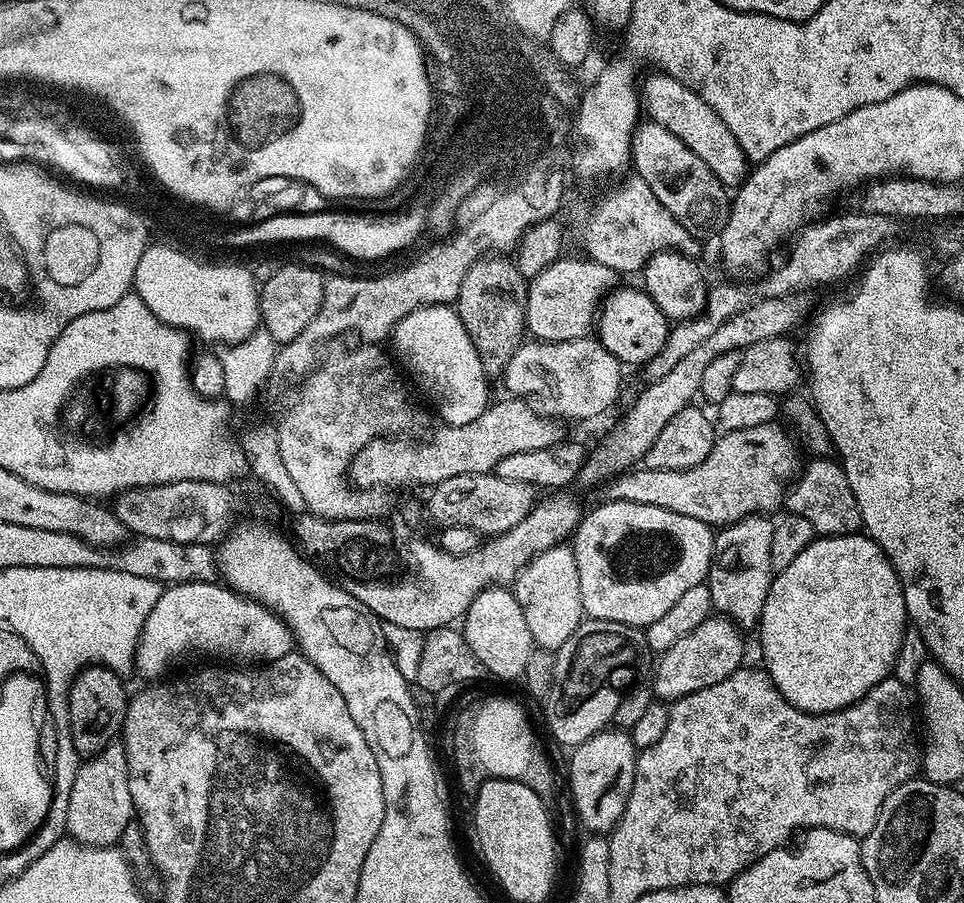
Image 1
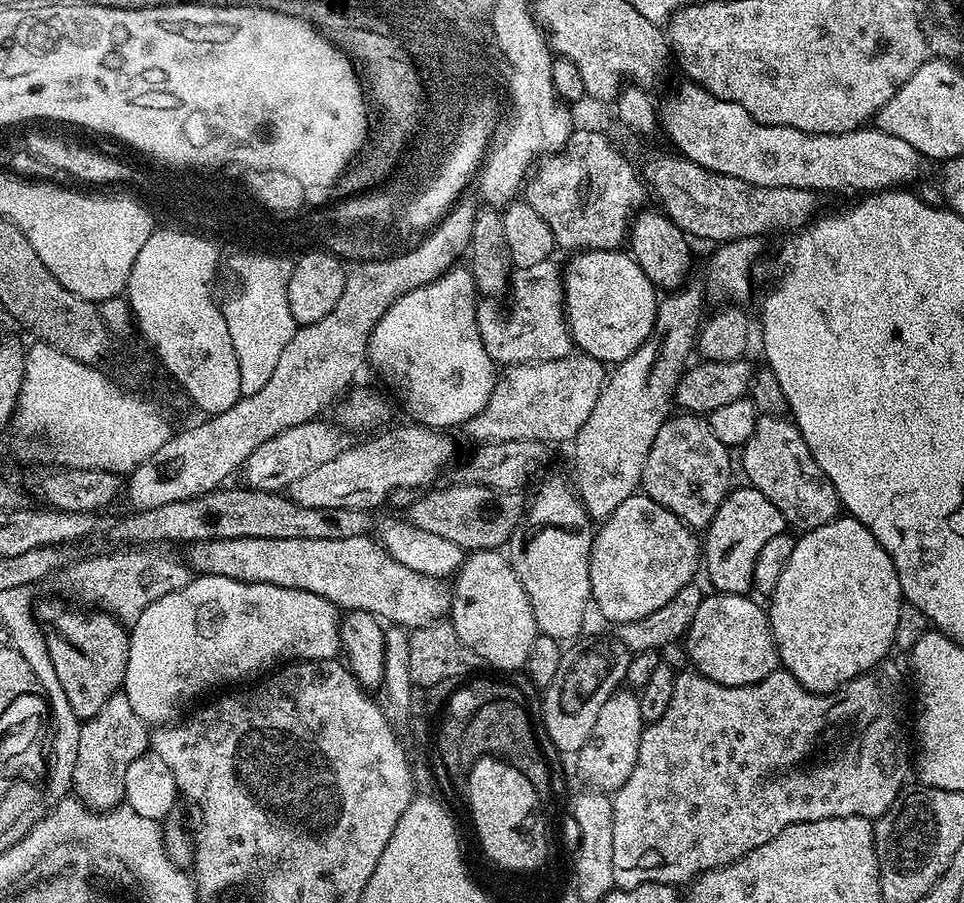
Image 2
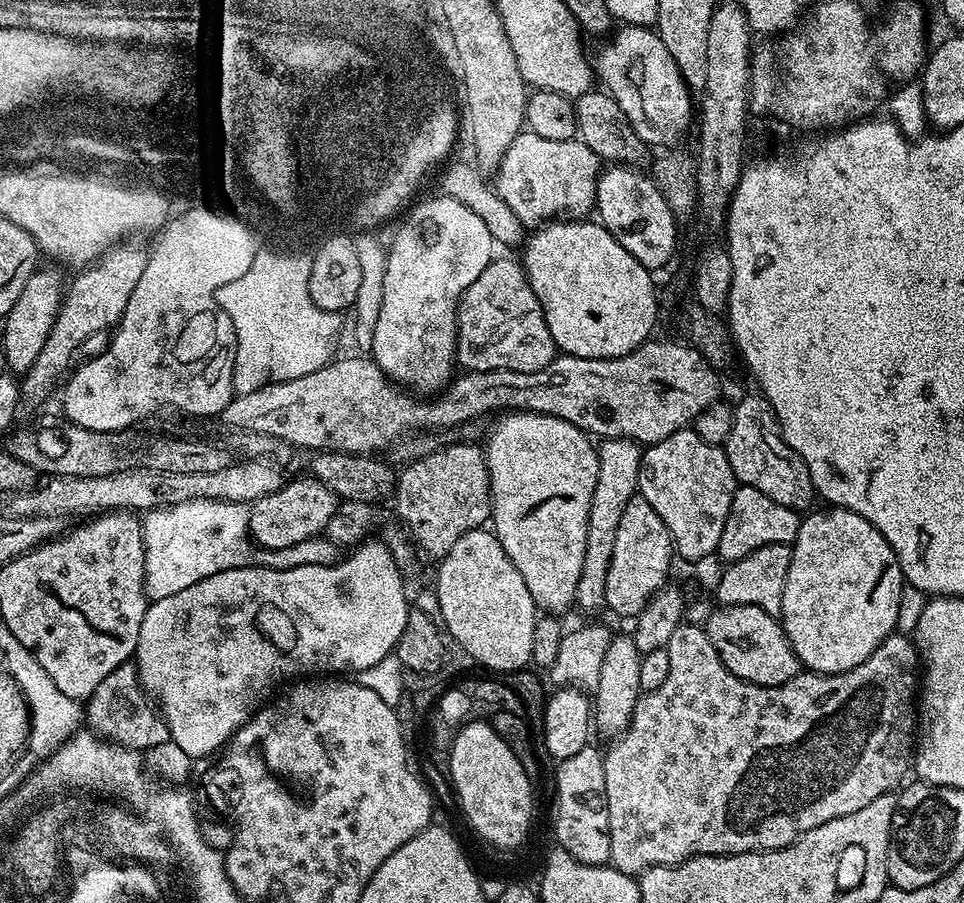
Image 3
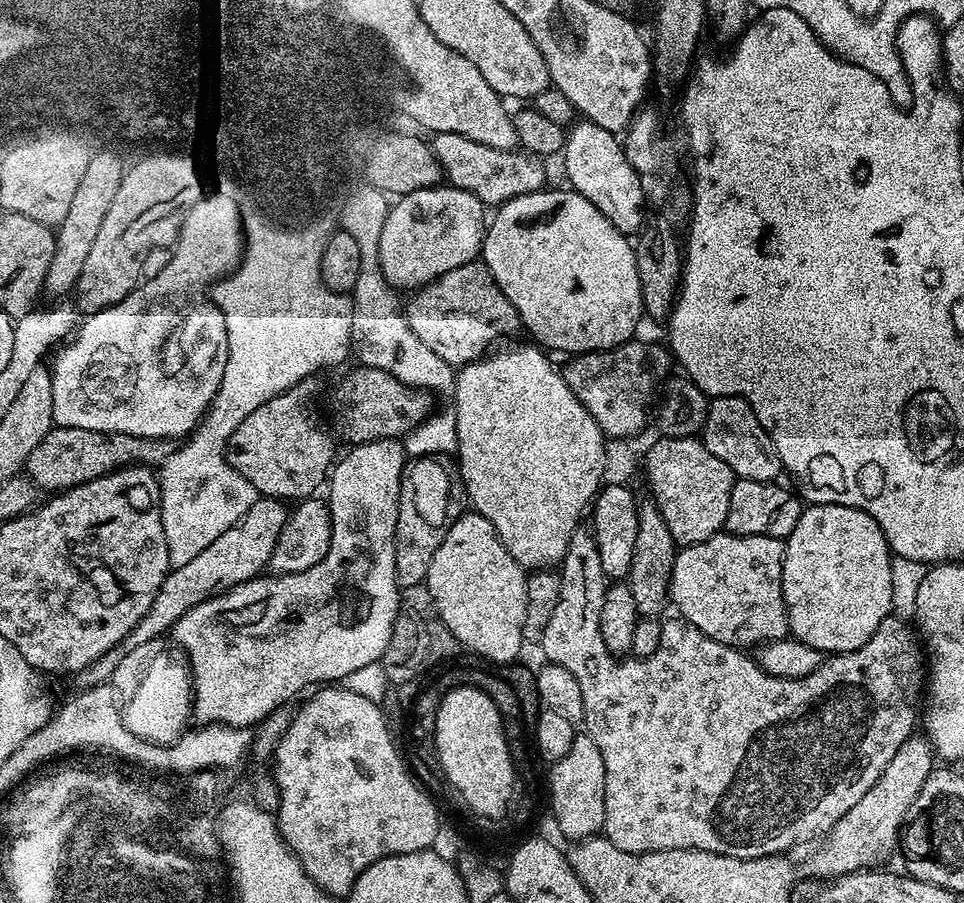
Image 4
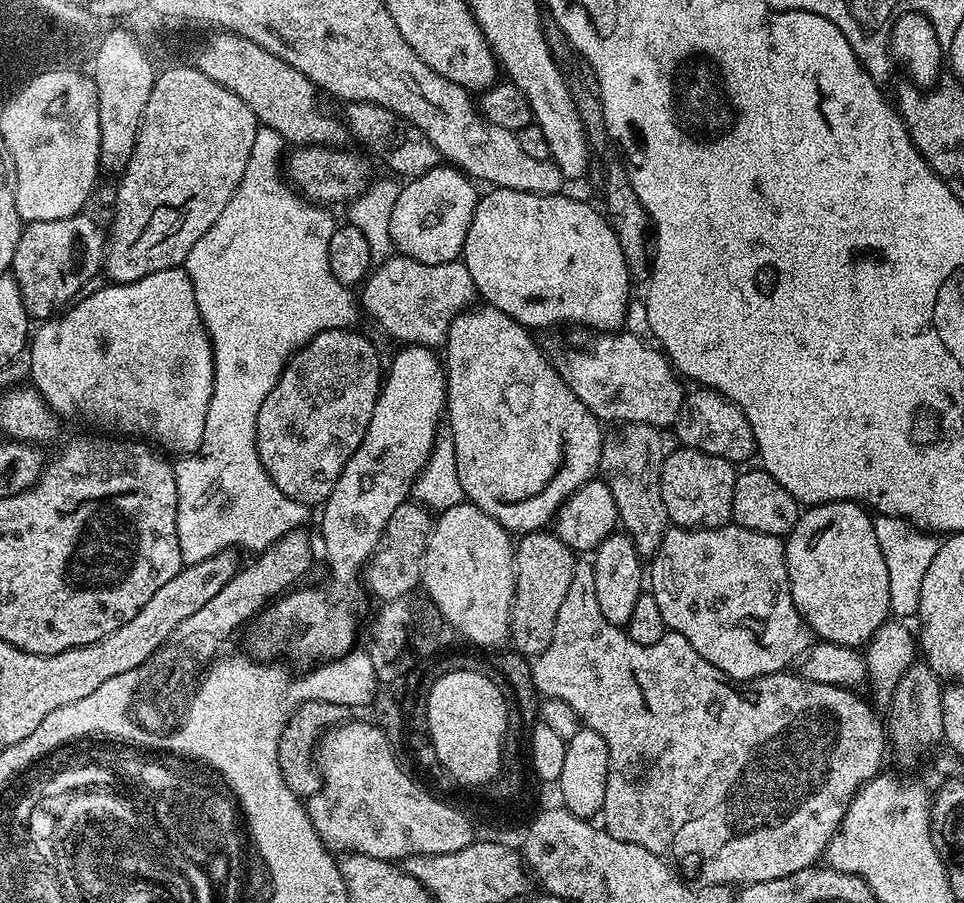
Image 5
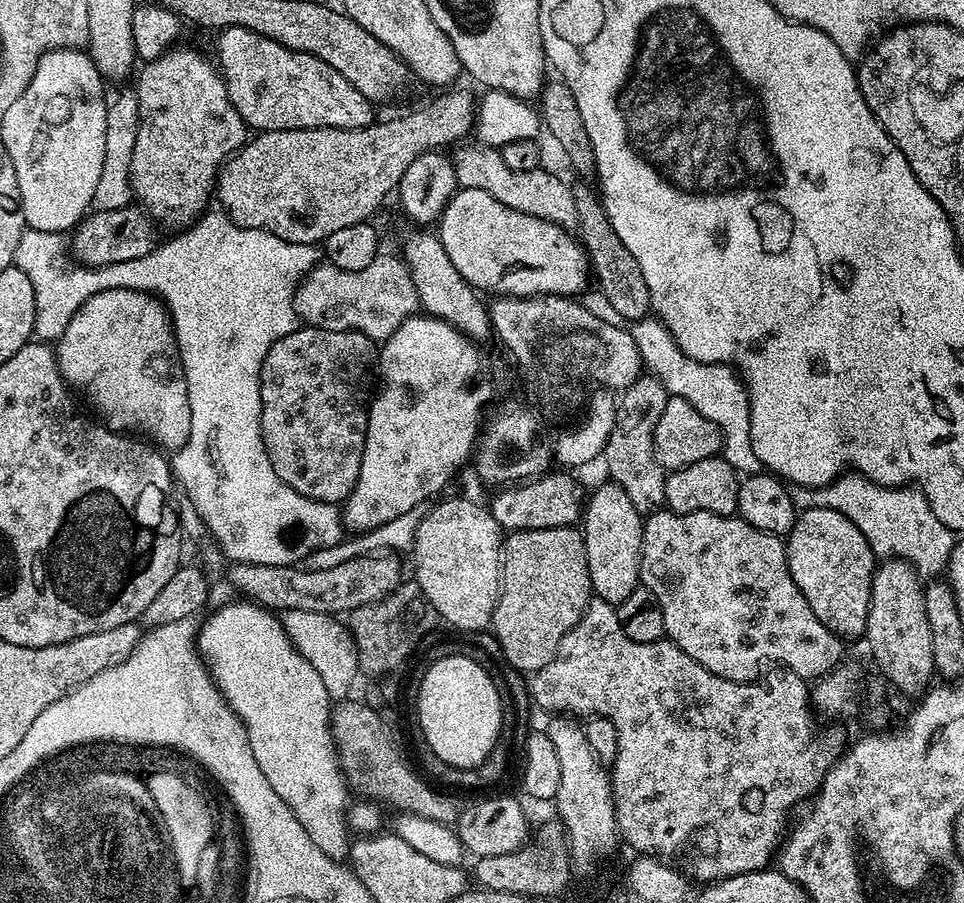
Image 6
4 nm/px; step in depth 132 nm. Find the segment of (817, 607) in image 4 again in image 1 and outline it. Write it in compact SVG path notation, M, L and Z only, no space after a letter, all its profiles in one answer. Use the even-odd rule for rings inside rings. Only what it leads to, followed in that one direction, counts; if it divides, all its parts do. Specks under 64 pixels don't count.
M857 534L855 536L820 536L790 562L790 566L779 569L772 577L770 594L766 594L766 606L762 606L762 614L758 625L760 632L760 652L764 655L762 667L770 674L774 686L786 698L786 702L793 704L798 710L803 712L833 712L842 710L854 702L858 702L865 696L871 688L878 686L887 676L893 675L892 667L898 654L898 646L902 646L902 638L909 623L908 611L904 605L904 591L900 585L896 572L892 569L892 564L884 556L884 552L867 534Z

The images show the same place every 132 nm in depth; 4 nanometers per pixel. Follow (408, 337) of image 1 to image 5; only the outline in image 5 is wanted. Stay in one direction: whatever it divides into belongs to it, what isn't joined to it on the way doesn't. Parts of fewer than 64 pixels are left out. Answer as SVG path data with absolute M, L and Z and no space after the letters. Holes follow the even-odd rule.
M441 166L409 179L400 189L398 202L394 202L394 214L390 214L393 249L423 264L457 259L463 253L466 234L474 218L478 199L475 187L465 173L452 166Z

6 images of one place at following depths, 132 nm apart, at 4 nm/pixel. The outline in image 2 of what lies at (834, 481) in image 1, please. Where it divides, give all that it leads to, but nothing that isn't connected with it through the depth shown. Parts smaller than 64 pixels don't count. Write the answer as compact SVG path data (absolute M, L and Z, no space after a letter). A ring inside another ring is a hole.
M760 416L754 426L754 434L750 434L750 438L743 444L740 454L738 464L739 467L740 464L744 467L744 472L748 475L747 483L762 494L766 494L766 498L770 498L770 502L774 502L774 506L778 506L778 510L782 510L785 521L791 527L793 524L794 527L800 528L796 530L817 528L841 515L842 505L830 478L826 478L826 474L822 474L818 462L812 457L812 451L806 446L802 434L791 419L784 416Z

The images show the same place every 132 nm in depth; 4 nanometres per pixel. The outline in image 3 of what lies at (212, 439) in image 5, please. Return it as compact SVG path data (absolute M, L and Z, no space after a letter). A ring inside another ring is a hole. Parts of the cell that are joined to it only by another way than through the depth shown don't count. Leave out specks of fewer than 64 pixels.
M268 250L262 256L256 251L250 267L216 291L216 301L231 316L237 336L232 374L232 388L237 395L250 393L257 387L252 382L244 384L244 368L248 372L261 372L265 381L275 382L302 378L302 374L326 366L337 355L342 316L314 306L308 289L310 266L305 259L282 258ZM228 296L241 312L228 303ZM202 499L169 504L155 514L145 515L142 520L144 590L149 601L170 598L170 594L178 594L186 586L194 586L208 576L231 568L275 565L277 553L261 550L250 539L248 510L248 504ZM187 516L192 516L189 524L184 521Z

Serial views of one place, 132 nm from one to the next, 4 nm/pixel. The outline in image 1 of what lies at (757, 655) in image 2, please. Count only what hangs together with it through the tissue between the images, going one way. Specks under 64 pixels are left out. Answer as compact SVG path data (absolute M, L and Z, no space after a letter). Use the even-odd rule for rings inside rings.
M713 614L702 626L698 626L680 639L670 650L659 653L656 673L650 679L650 687L655 699L660 702L675 702L686 698L686 694L694 694L698 690L706 690L706 686L714 686L730 674L734 674L745 663L745 633L737 628L731 620L722 615Z

